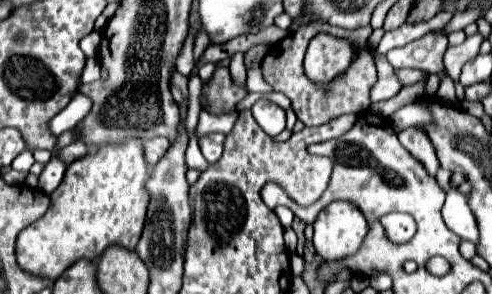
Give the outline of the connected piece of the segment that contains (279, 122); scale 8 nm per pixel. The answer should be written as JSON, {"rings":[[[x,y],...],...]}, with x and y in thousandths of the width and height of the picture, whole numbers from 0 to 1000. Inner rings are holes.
{"rings":[[[530,337],[530,344],[522,344],[514,357],[510,378],[514,378],[518,412],[526,418],[526,432],[543,459],[559,466],[579,439],[579,378],[567,357],[559,357],[559,350],[543,344],[543,337]]]}

